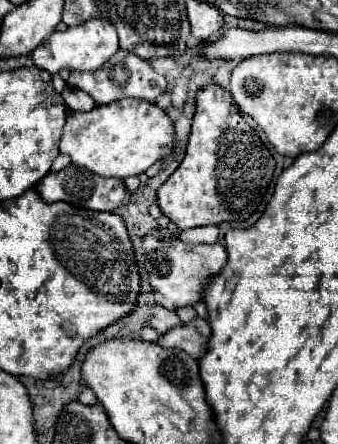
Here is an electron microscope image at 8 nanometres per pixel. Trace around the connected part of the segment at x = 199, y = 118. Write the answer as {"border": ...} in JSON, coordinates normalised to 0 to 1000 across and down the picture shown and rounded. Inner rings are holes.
{"border":[[[609,194],[580,216],[556,338],[521,387],[467,423],[467,459],[533,518],[734,495],[805,410],[817,365],[769,306],[710,261],[680,207]]]}

